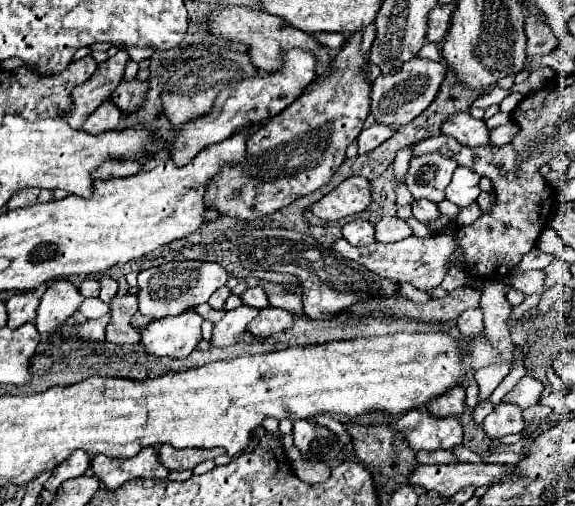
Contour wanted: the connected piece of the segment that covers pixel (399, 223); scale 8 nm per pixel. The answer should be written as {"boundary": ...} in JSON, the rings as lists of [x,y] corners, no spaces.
{"boundary":[[[383,217],[375,225],[375,241],[379,243],[395,243],[409,235],[413,235],[411,227],[405,223],[405,219],[399,217]]]}

